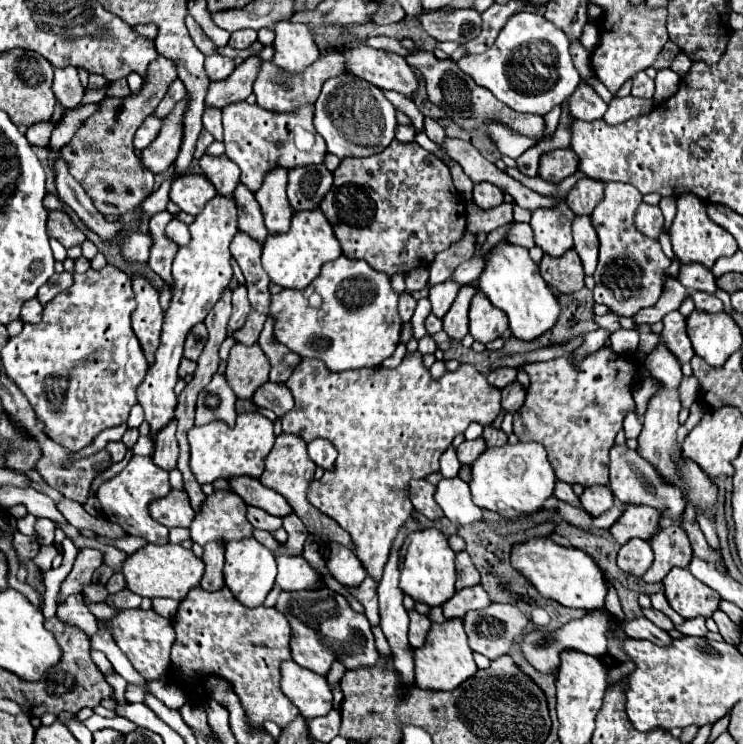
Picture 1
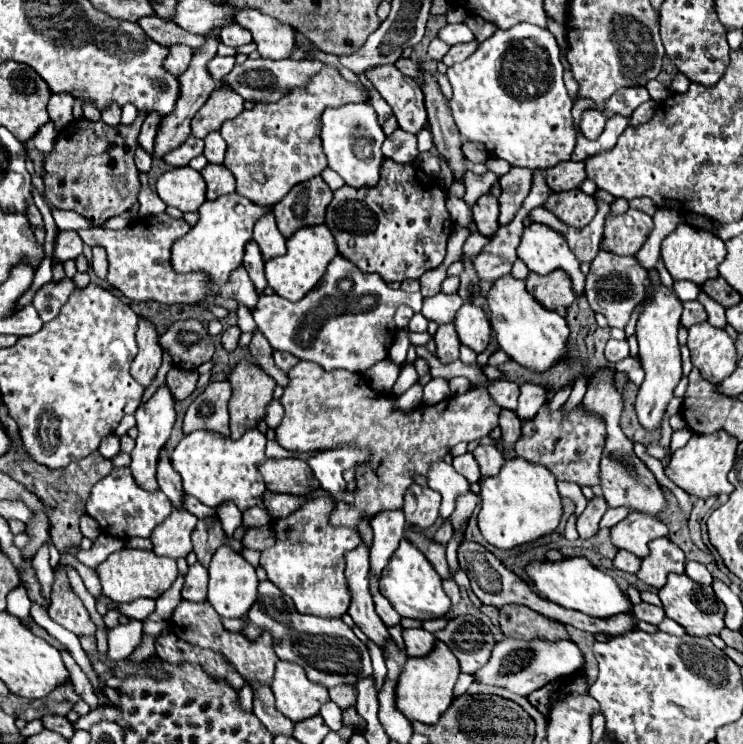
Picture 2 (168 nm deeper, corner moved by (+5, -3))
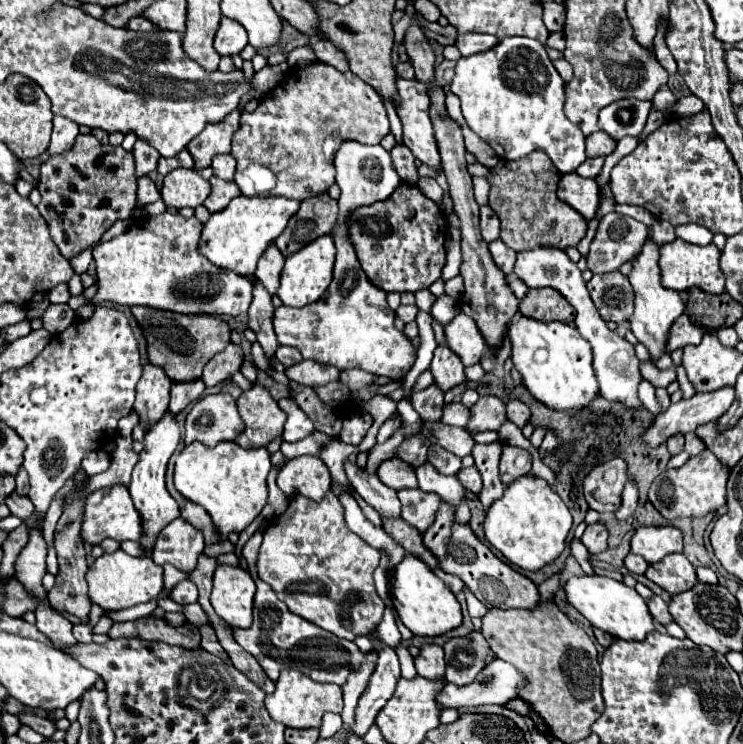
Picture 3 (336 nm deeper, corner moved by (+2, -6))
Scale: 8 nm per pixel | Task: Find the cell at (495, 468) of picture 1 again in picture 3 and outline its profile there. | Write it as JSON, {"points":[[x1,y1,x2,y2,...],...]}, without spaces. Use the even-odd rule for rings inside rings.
{"points":[[525,475,507,485,505,495,489,507,485,517,485,537,507,557,509,563,527,571,539,571,563,553,571,525,573,517,567,505,549,487,549,483,545,479]]}

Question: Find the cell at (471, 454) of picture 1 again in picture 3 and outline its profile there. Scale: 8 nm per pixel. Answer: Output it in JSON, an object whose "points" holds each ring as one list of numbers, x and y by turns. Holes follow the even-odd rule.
{"points":[[475,467,461,469,461,471,457,473,457,479,459,479,459,483,461,483,467,491,471,491,471,493,479,493,479,491,481,491,481,475,479,475,479,471,477,471]]}

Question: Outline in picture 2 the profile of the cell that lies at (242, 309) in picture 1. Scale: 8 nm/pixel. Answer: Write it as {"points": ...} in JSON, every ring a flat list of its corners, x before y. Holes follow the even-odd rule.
{"points":[[228,326,224,332,222,332,222,346,228,350,228,352,232,352,234,348,236,348,236,344,238,344,238,338,240,338,240,328,238,326]]}

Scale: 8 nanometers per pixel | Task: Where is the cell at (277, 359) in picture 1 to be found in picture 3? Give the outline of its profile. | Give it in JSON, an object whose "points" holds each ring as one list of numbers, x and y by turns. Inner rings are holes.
{"points":[[279,345,275,357,277,357,279,363,283,363,283,367,291,367,291,365,295,365,295,363,299,363,303,359,299,355,299,351,295,351,293,347,283,347,283,345]]}

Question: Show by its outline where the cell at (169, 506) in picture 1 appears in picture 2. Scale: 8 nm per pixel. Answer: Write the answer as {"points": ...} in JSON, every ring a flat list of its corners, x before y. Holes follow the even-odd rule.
{"points":[[172,508,168,520,160,522,150,536,150,540,154,542,154,552,158,556,168,556,168,558,186,556,192,550,190,534,196,522,198,518,192,516,190,512,182,508]]}

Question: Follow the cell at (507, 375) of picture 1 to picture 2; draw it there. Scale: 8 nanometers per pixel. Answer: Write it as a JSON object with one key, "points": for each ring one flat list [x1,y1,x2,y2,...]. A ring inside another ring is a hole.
{"points":[[496,380,488,384,488,394,492,396,492,400,508,410,516,410,516,402,518,402,518,384,510,382,510,380]]}

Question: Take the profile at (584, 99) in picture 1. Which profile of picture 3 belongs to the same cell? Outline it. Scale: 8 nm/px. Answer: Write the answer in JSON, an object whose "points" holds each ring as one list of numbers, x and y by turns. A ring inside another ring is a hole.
{"points":[[597,131,587,137,587,157,607,157,615,151,615,141,607,133]]}

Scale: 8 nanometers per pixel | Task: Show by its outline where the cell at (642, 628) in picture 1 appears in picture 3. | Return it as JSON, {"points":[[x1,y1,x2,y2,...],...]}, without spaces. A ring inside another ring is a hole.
{"points":[[441,501,439,513,435,515,435,523,423,533,423,545,437,557,439,567,445,573,457,575,463,579,467,589,487,607,521,607,521,609,533,609,539,603,539,591,537,585,527,579,525,575,511,569,511,565,503,563,487,545,483,545,469,525,455,521,455,509,447,507,447,503]]}

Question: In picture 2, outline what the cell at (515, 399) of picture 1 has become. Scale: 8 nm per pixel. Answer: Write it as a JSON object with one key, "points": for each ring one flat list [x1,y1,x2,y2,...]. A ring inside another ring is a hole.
{"points":[[506,408,500,412,500,428,502,428,502,440,506,446,506,456,514,456,512,444,516,442,516,438,520,438,520,418,516,412,508,412]]}

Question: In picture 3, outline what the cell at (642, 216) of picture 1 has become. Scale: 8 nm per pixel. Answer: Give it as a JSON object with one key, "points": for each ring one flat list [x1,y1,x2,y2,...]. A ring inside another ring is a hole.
{"points":[[619,213,601,217,587,255,587,269,595,275,617,271,641,251,647,233,649,229,631,217]]}

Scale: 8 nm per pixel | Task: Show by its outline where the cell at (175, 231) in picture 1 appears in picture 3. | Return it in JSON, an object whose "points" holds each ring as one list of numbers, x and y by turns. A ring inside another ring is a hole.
{"points":[[179,213,145,215,129,225,129,229,111,241,103,241,93,249,97,263,97,293,93,305,115,301,119,305,145,305,153,309,175,311,183,315,231,315,247,313,251,305,251,281,229,269,213,271,213,265,199,255,201,221,185,219]]}

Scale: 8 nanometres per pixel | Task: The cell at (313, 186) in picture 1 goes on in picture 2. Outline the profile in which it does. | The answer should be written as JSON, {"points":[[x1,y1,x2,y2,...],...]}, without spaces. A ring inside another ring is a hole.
{"points":[[320,176,304,180,304,184,296,184,296,188,292,188,292,192,272,208,280,232,288,238,302,226,322,224,330,200,332,190]]}

